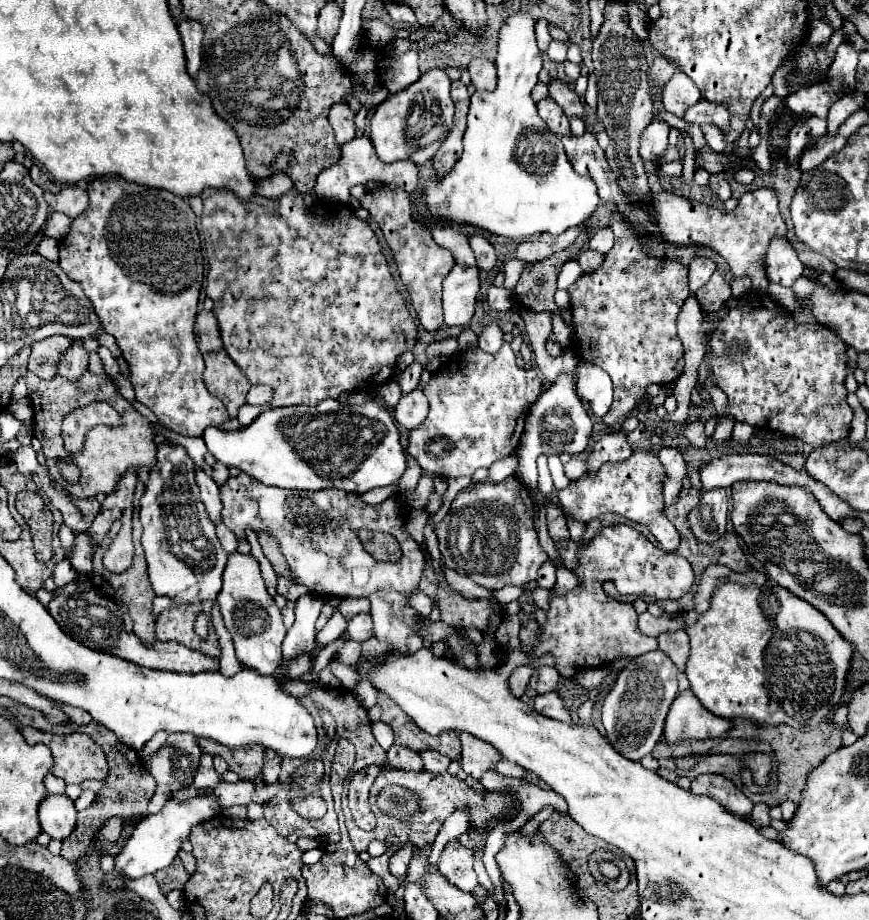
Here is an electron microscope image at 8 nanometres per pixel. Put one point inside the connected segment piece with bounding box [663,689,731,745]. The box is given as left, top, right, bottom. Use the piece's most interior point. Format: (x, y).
(687, 719)

